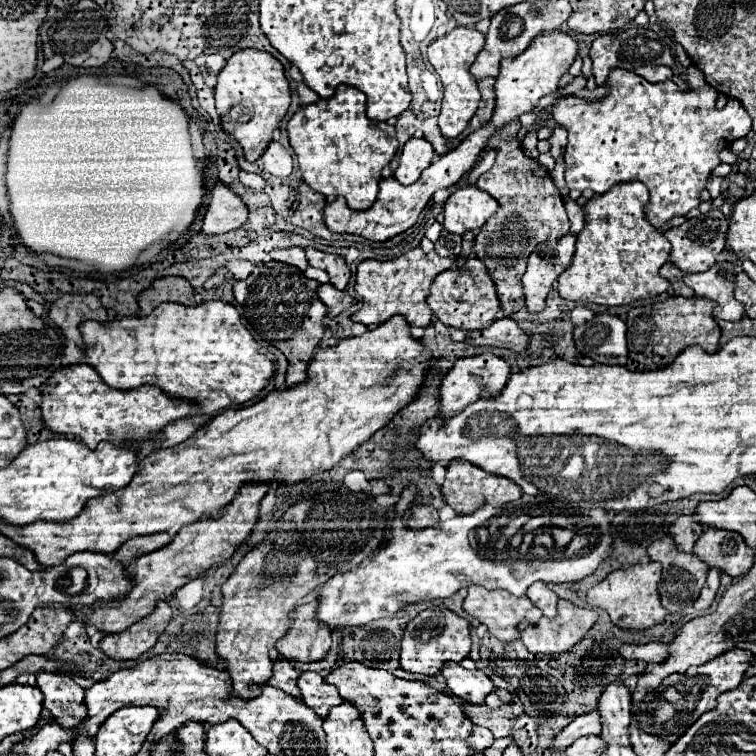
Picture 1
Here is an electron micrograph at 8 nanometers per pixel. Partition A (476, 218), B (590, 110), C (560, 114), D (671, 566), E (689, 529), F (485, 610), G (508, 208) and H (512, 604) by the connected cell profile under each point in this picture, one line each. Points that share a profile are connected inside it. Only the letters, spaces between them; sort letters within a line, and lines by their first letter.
A
B C
D
E
F H
G

